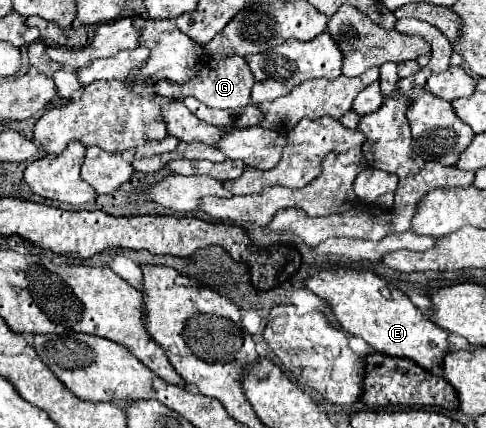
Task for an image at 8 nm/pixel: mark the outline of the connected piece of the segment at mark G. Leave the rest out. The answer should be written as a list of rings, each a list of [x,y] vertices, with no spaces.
[[[232,56],[232,58],[224,58],[218,62],[213,62],[209,58],[202,64],[198,76],[194,76],[186,84],[174,84],[170,80],[158,80],[154,88],[156,88],[156,94],[160,94],[162,98],[170,98],[170,100],[184,100],[186,96],[194,96],[210,108],[242,108],[242,106],[250,104],[252,86],[254,86],[254,76],[248,70],[244,58]]]

